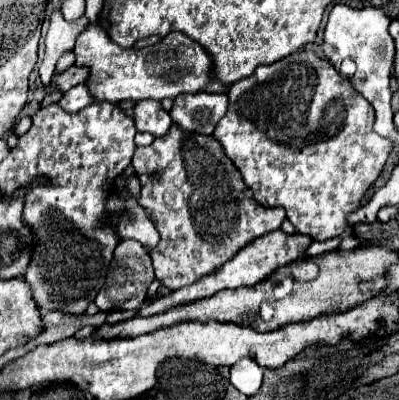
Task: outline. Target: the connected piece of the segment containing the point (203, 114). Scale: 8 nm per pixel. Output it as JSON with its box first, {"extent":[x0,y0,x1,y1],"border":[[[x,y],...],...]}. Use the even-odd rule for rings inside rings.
{"extent":[171,94,227,134],"border":[[[181,94],[173,100],[171,118],[185,132],[213,134],[217,120],[227,112],[227,96],[225,94]]]}

